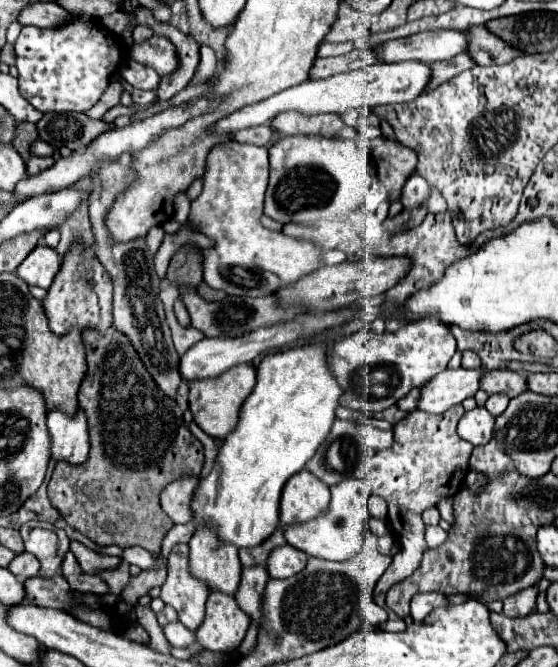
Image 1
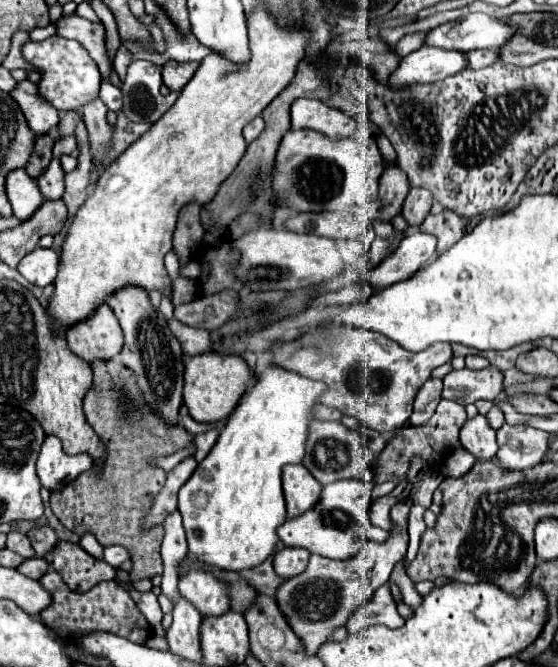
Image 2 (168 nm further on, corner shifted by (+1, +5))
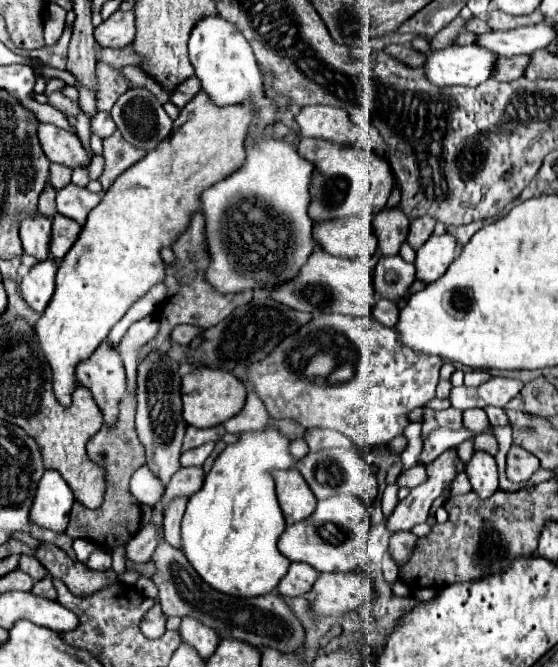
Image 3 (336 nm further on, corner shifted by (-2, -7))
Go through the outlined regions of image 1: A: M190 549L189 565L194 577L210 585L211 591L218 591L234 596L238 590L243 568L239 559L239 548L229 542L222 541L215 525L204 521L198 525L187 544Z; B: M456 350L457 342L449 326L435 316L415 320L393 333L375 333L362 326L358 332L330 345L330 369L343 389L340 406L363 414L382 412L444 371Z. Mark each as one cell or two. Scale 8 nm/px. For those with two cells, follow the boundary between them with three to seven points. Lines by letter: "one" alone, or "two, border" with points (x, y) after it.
A: one
B: one

